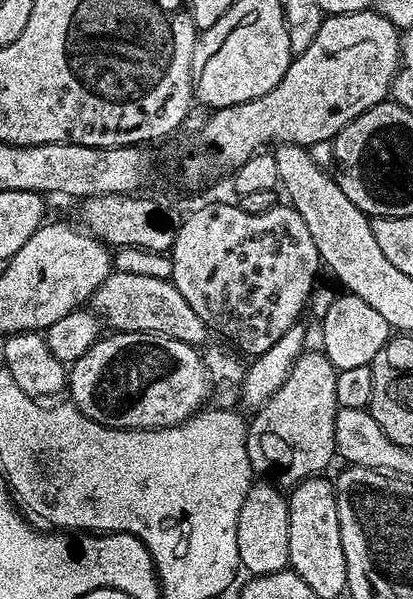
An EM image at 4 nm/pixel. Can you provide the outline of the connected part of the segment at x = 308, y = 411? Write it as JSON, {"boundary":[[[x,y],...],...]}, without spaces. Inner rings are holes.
{"boundary":[[[306,349],[295,360],[279,392],[272,394],[267,404],[247,422],[245,447],[254,475],[264,476],[281,488],[292,488],[309,478],[324,475],[337,454],[335,420],[339,407],[335,380],[338,370],[324,352],[314,350]]]}

